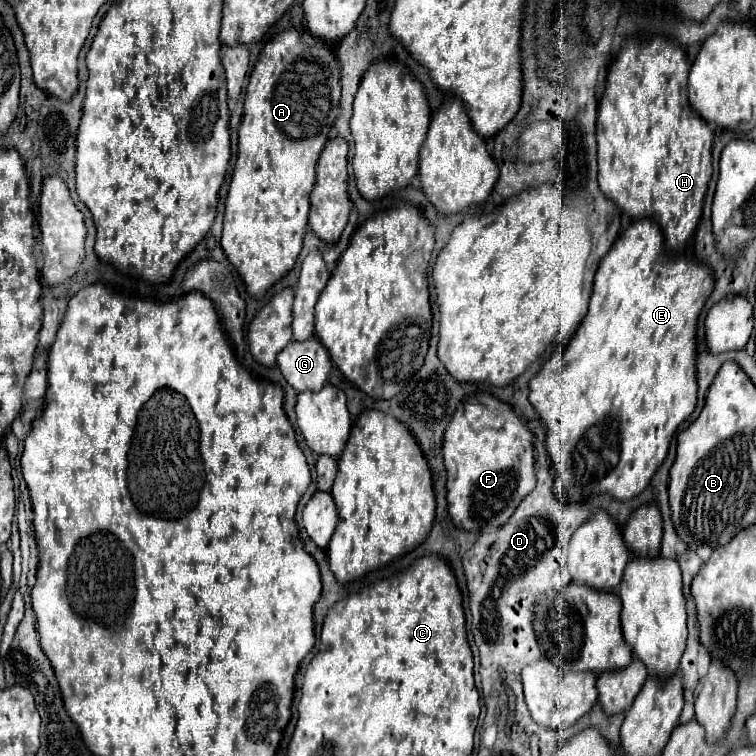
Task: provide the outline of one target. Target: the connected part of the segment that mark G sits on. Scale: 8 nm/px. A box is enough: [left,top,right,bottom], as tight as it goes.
[276,337,332,391]

